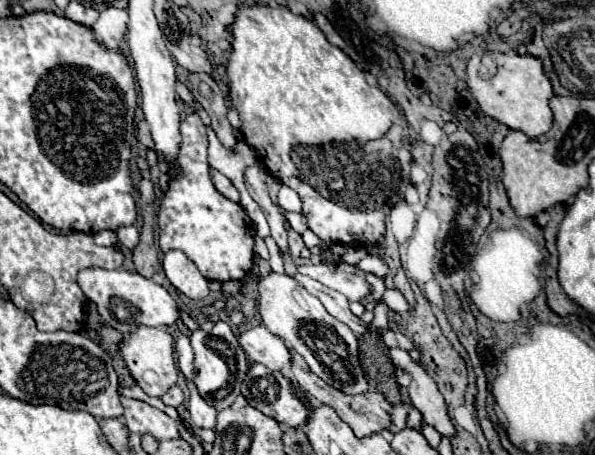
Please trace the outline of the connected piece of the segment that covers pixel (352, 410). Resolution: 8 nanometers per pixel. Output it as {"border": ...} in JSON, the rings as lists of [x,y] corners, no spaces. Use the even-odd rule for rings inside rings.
{"border":[[[291,349],[291,355],[293,355],[291,365],[287,369],[283,369],[281,373],[285,377],[291,377],[291,381],[299,383],[299,387],[305,389],[313,399],[317,399],[319,403],[335,409],[335,413],[353,429],[353,433],[357,437],[367,437],[371,433],[379,433],[379,431],[383,431],[383,429],[387,429],[391,425],[391,417],[389,417],[389,411],[385,409],[385,397],[383,397],[383,393],[379,393],[379,391],[367,391],[367,393],[361,393],[361,395],[347,395],[347,393],[343,393],[343,391],[327,385],[321,377],[317,377],[307,367],[307,363],[303,361],[303,357],[299,353],[295,353],[293,349]]]}

